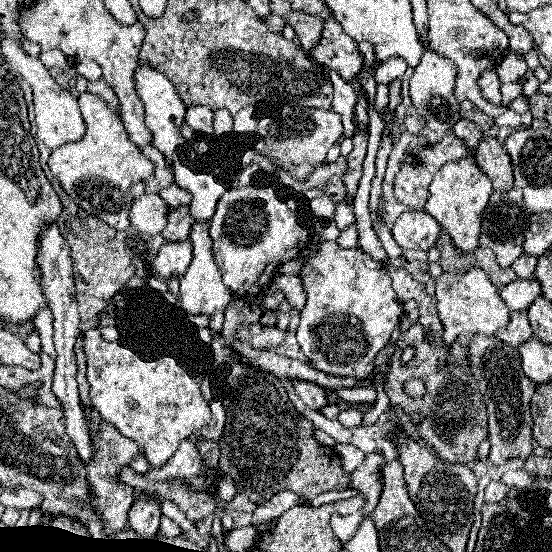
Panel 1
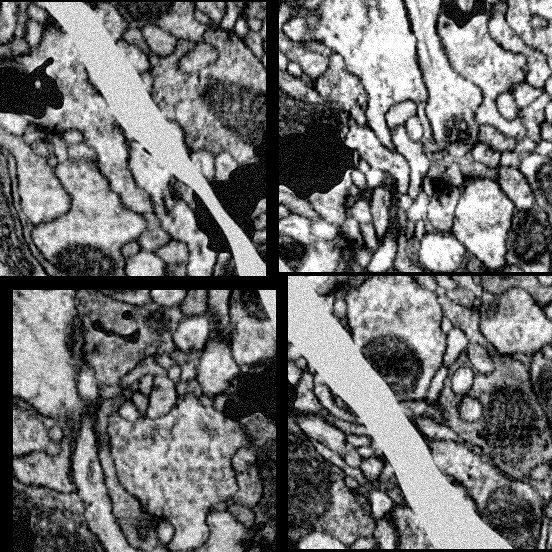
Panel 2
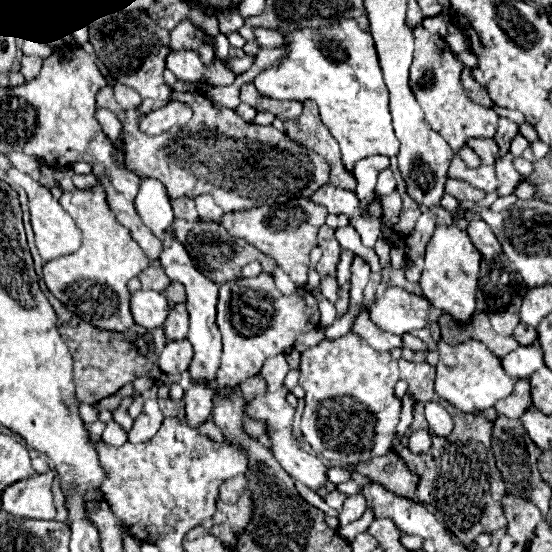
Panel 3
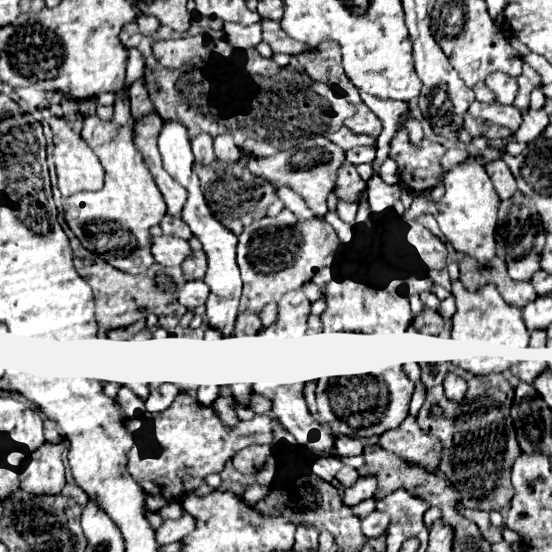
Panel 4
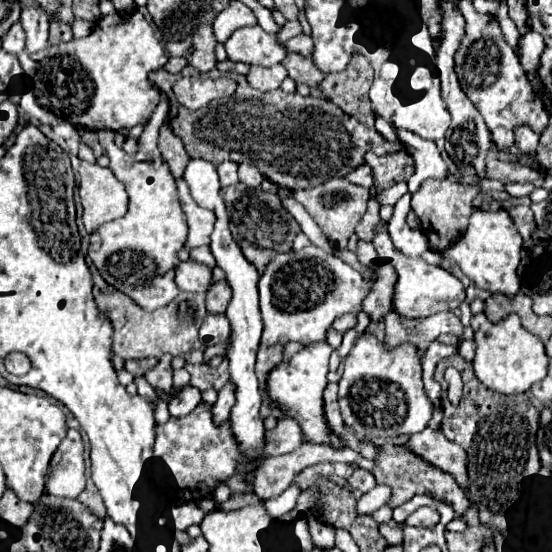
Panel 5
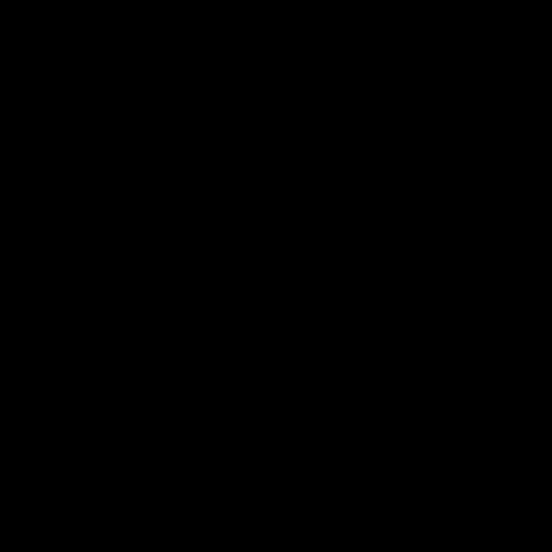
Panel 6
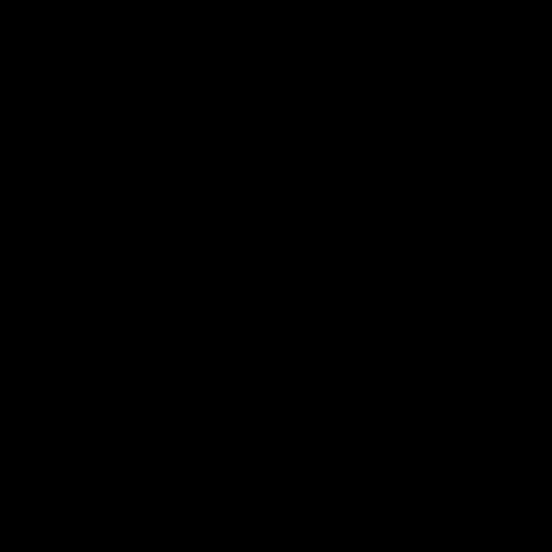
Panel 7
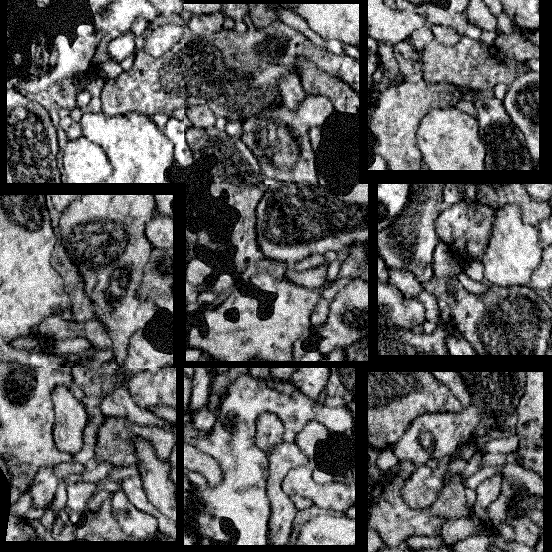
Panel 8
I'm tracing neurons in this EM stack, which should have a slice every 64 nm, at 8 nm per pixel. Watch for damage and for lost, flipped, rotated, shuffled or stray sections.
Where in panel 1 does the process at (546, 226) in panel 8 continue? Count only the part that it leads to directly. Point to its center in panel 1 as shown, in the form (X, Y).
(519, 294)

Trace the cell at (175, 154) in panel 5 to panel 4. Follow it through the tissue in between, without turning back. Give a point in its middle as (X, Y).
(141, 103)

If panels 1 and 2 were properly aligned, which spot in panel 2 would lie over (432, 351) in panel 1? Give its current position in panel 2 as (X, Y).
(483, 372)

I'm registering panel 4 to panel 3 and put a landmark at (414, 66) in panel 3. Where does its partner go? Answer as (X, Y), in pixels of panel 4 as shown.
(436, 8)

